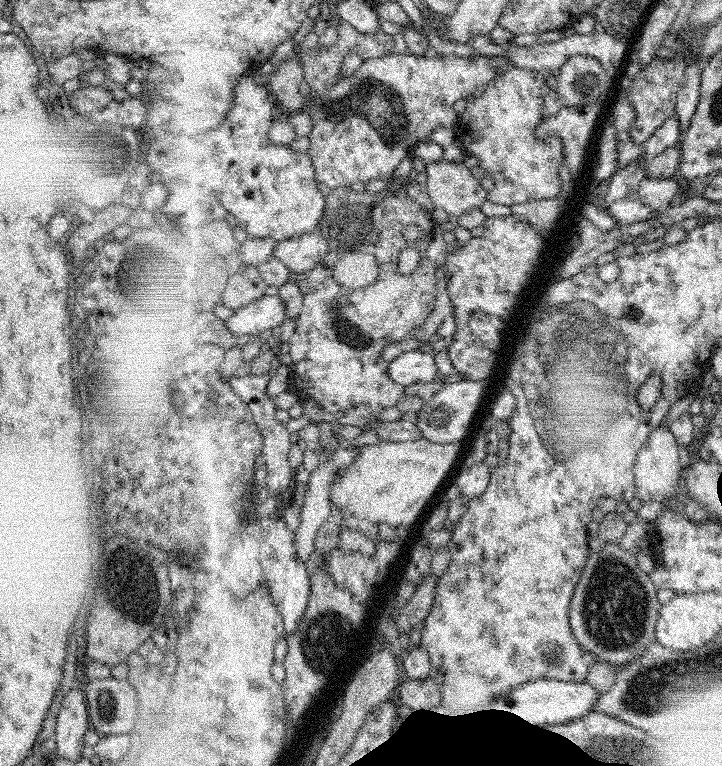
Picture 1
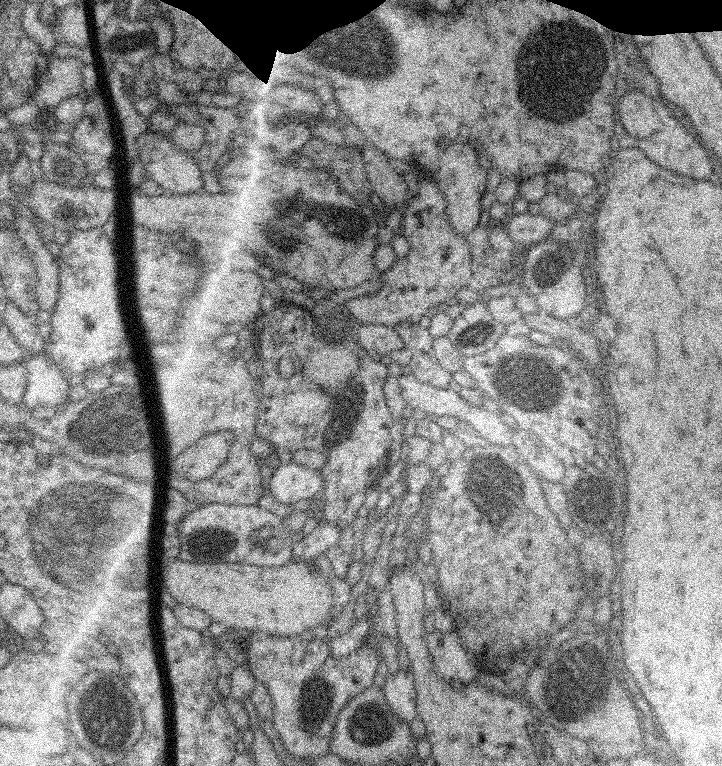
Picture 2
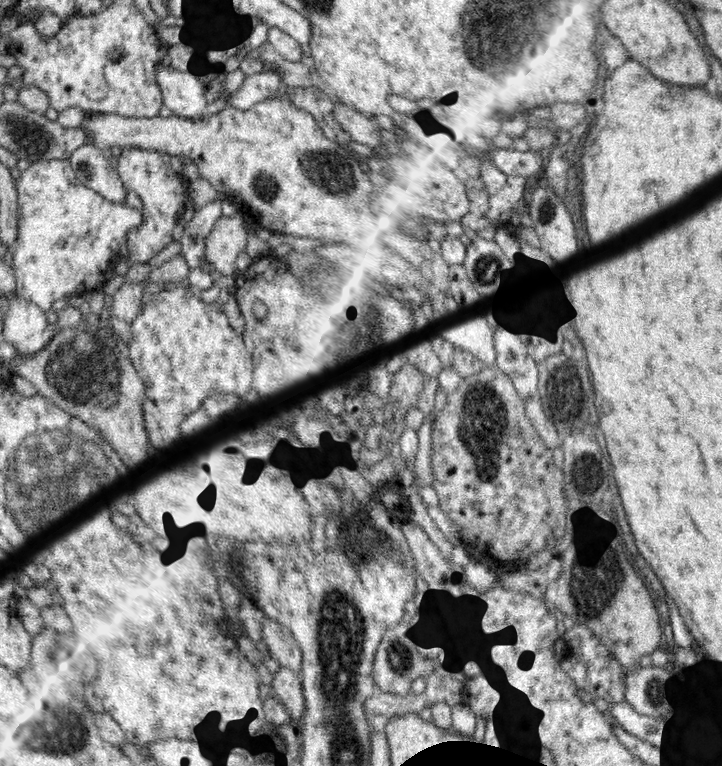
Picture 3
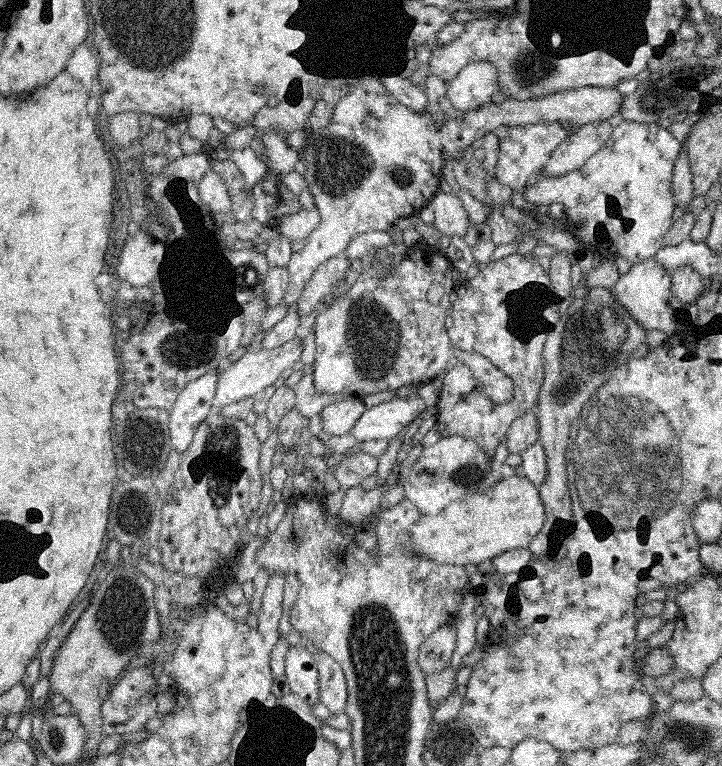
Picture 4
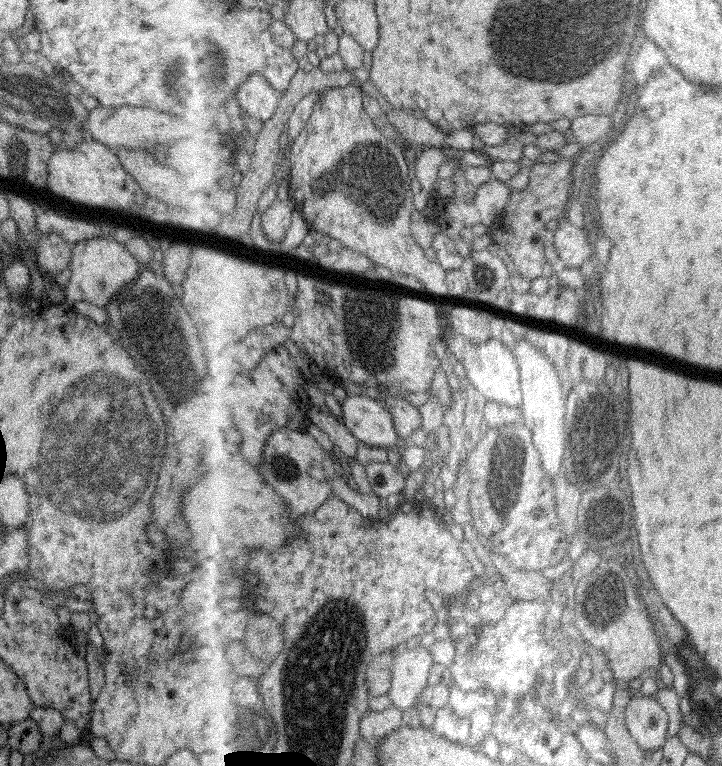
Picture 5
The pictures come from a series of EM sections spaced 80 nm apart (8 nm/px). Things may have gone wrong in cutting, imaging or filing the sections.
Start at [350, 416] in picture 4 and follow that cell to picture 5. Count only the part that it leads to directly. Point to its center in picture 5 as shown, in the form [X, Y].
[406, 418]

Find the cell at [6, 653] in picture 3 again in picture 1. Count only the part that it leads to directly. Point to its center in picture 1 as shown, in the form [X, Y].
[697, 558]

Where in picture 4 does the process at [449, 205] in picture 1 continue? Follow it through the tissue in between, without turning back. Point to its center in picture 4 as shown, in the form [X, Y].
[448, 215]

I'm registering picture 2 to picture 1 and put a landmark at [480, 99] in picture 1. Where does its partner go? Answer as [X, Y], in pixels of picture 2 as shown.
[170, 243]

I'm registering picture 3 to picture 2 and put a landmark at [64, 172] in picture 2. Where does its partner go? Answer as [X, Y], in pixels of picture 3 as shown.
[34, 103]

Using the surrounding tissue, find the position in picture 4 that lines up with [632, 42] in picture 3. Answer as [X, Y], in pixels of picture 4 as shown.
[63, 60]

